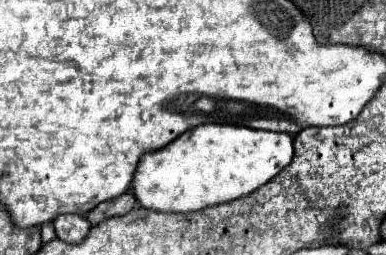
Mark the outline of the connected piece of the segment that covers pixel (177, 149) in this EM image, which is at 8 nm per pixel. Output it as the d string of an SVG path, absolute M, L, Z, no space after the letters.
M202 124L184 132L166 148L142 156L132 188L136 200L148 210L176 214L198 212L248 196L286 168L292 156L294 144L288 134L246 126Z

